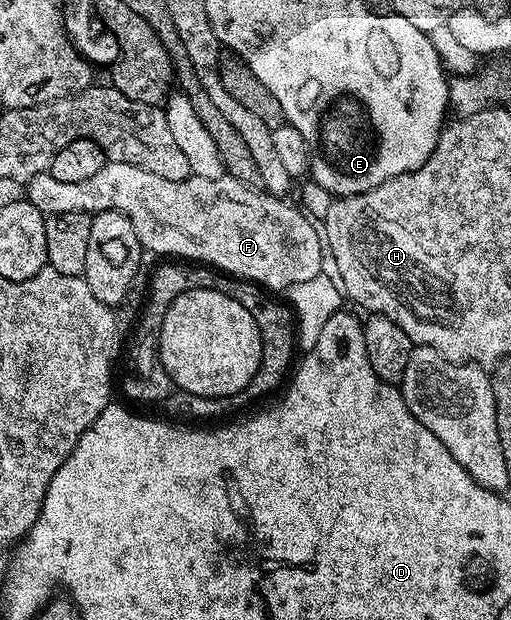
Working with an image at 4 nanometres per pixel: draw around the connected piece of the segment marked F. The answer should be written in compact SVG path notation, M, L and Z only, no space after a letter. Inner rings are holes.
M108 161L102 171L97 171L91 179L79 183L62 183L59 179L54 179L50 172L39 173L34 175L34 179L27 181L26 189L26 199L34 207L38 207L40 213L47 215L78 211L95 215L107 209L124 213L126 219L132 221L144 249L172 259L203 263L216 271L224 269L220 271L246 281L255 281L269 291L286 291L294 283L306 283L306 279L321 276L323 269L320 268L323 267L324 261L326 265L326 249L322 244L321 230L312 226L312 221L306 214L299 213L292 205L287 205L283 196L261 191L249 182L239 181L237 177L225 175L206 179L191 176L175 181L162 179L162 175L154 175L130 163Z

